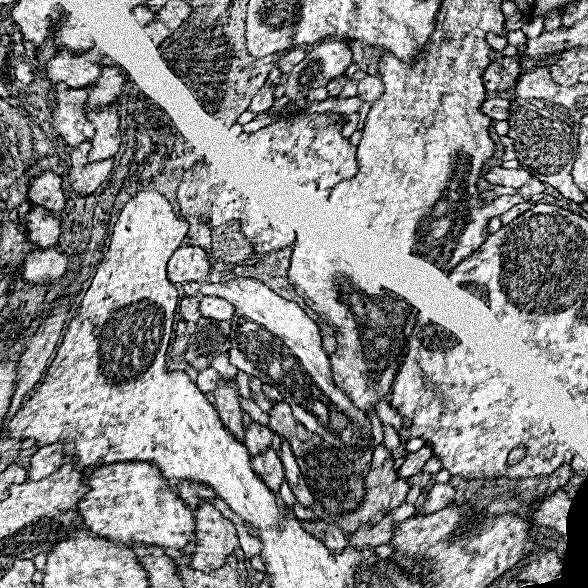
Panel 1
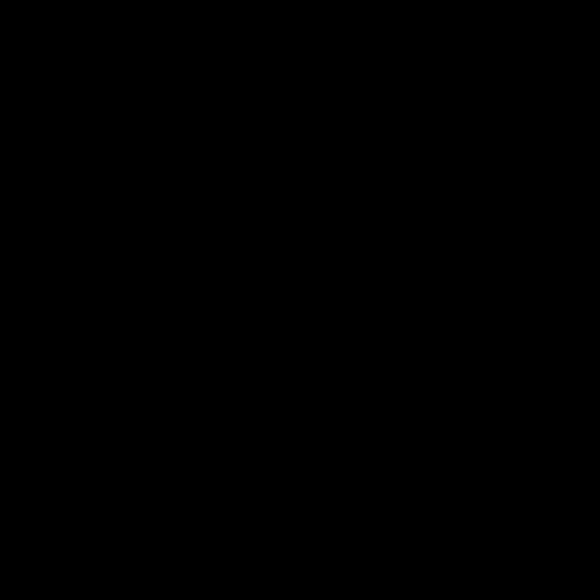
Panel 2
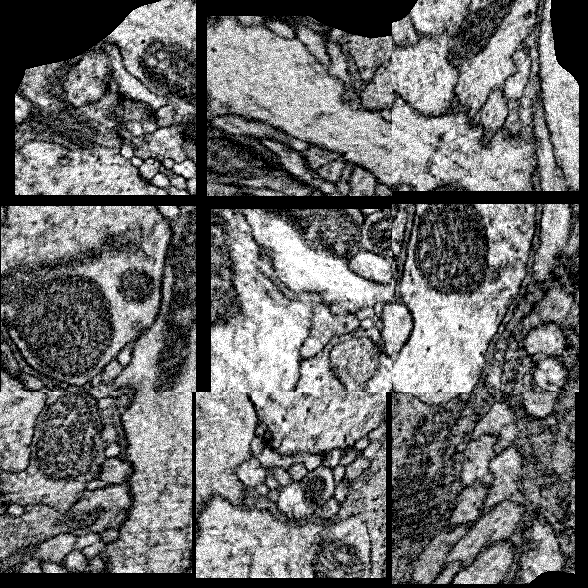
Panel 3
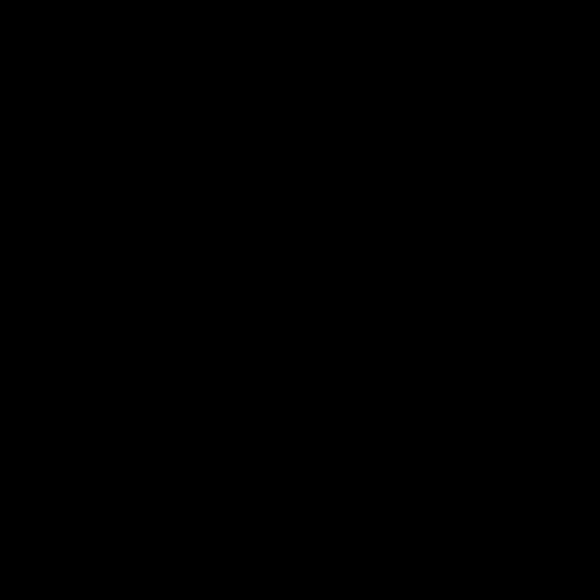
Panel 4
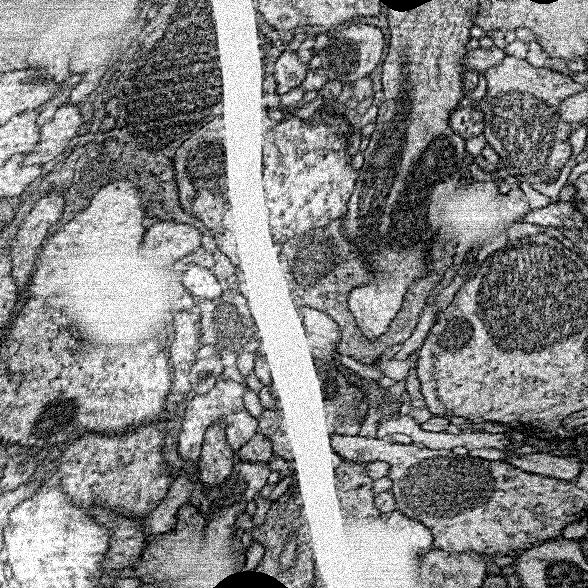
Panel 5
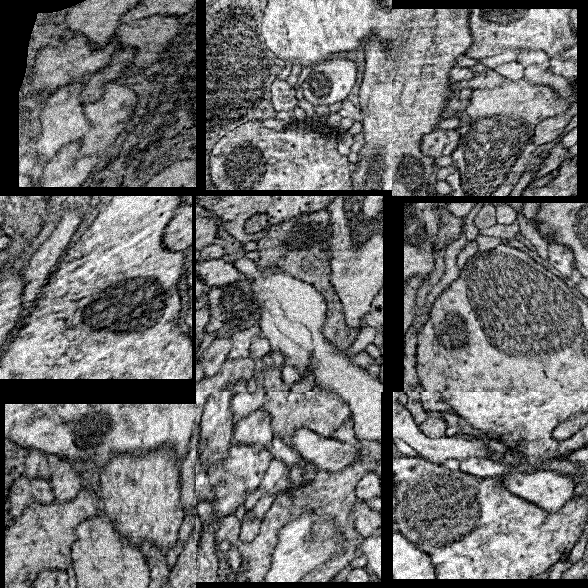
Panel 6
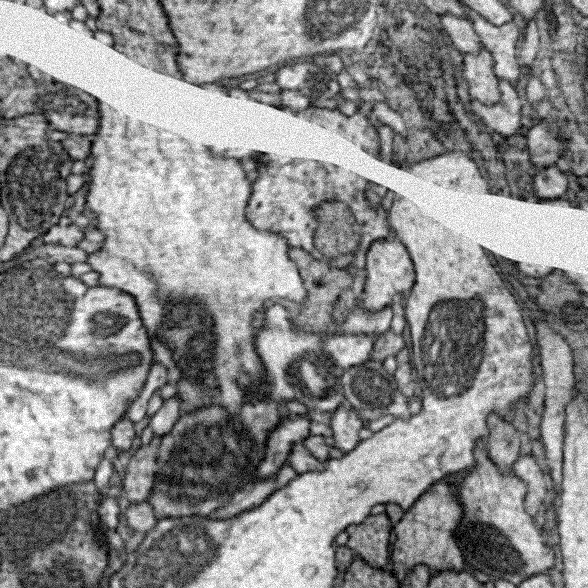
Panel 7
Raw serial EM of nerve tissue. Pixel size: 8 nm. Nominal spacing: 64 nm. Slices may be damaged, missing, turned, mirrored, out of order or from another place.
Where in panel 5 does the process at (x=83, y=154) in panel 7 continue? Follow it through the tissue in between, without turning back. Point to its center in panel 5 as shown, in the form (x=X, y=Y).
(x=468, y=124)

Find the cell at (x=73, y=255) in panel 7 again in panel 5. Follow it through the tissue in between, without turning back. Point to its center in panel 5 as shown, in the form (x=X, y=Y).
(x=516, y=204)

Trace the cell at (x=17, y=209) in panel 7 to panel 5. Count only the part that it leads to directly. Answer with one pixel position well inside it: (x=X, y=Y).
(x=522, y=124)

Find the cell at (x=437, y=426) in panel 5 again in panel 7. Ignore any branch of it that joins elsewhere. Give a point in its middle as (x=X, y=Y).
(x=122, y=435)

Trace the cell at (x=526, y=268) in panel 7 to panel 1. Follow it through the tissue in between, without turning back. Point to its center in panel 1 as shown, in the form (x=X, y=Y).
(x=49, y=267)

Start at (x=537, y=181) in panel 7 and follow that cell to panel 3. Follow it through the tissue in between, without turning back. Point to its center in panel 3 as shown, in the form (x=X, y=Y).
(x=547, y=375)

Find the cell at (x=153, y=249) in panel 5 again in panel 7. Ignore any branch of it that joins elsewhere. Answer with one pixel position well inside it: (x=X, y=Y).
(x=385, y=269)

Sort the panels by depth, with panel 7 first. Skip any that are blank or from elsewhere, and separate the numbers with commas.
7, 3, 1, 6, 5

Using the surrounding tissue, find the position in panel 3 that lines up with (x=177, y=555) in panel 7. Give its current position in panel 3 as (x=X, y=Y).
(x=187, y=83)

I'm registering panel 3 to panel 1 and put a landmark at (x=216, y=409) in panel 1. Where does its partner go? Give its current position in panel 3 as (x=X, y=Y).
(x=377, y=175)

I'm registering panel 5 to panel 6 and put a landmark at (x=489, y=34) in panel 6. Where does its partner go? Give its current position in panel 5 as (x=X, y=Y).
(x=496, y=7)

